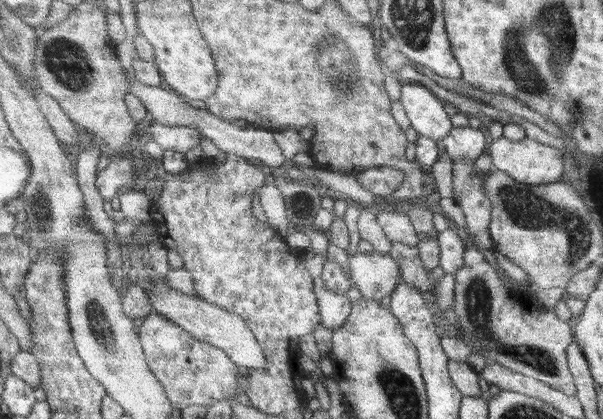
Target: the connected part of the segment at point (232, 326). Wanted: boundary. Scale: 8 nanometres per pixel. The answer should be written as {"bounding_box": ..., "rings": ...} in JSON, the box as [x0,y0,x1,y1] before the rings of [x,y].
{"bounding_box":[149,282,268,369],"rings":[[[154,282],[150,290],[149,298],[156,312],[164,314],[166,319],[180,325],[182,329],[188,330],[200,341],[210,342],[212,345],[223,349],[240,367],[254,369],[266,369],[268,361],[261,343],[257,340],[255,333],[250,330],[245,319],[237,313],[232,313],[220,305],[210,303],[196,295],[186,295],[165,282]]]}

